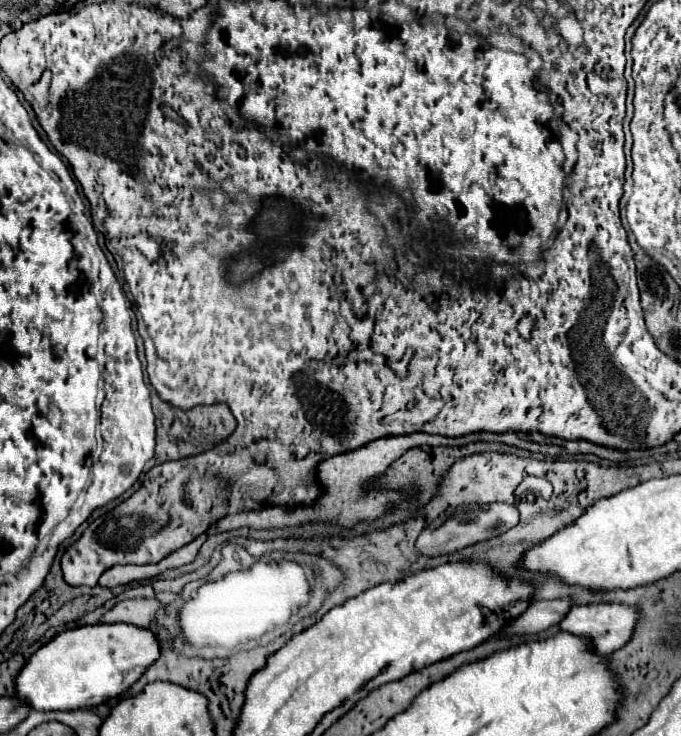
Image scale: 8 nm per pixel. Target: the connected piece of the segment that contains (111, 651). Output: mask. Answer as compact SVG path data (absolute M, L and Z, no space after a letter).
M93 624L79 626L61 632L49 644L39 648L23 670L17 676L17 694L25 696L35 710L77 710L77 708L93 708L109 698L117 698L127 692L143 672L159 658L161 648L157 636L151 630L133 626L133 624Z

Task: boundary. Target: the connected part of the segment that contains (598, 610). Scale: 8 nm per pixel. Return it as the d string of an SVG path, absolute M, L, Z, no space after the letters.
M587 604L587 606L573 606L571 612L565 616L565 620L559 624L561 630L567 630L577 636L589 636L593 640L593 646L601 654L613 654L615 650L623 648L627 640L631 640L635 626L639 622L641 612L635 606L627 604Z

